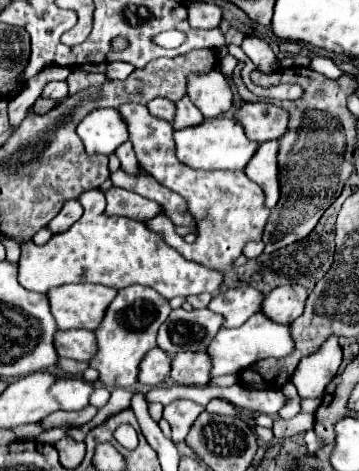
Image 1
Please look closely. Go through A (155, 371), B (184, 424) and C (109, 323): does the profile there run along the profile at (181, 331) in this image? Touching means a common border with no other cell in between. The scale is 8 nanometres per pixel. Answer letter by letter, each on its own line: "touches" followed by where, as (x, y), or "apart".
A: touches (164, 351)
B: apart
C: touches (160, 326)

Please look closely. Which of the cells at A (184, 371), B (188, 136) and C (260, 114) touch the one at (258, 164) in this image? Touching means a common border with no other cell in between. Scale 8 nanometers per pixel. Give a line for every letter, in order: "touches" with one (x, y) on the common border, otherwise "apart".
A: apart
B: touches (251, 157)
C: touches (268, 140)

